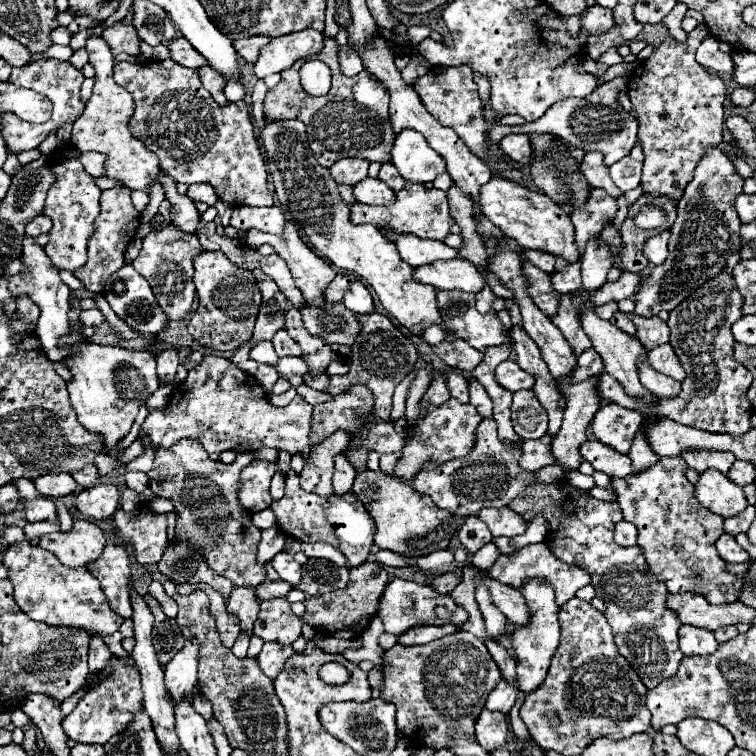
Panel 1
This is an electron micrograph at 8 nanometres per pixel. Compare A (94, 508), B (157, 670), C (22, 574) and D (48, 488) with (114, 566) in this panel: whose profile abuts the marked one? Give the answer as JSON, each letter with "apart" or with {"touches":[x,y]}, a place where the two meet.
{"A":"apart","B":{"touches":[132,604]},"C":{"touches":[104,592]},"D":"apart"}

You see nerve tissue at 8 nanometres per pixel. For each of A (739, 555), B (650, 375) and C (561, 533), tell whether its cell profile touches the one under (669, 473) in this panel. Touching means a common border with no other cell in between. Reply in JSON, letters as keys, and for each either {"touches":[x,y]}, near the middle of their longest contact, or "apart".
{"A":{"touches":[717,548]},"B":"apart","C":{"touches":[650,570]}}

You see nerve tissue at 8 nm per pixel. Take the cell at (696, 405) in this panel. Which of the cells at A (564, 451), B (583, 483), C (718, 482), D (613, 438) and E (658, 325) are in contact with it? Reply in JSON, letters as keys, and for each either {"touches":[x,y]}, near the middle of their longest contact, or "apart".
{"A":{"touches":[594,390]},"B":"apart","C":"apart","D":{"touches":[628,407]},"E":{"touches":[669,331]}}

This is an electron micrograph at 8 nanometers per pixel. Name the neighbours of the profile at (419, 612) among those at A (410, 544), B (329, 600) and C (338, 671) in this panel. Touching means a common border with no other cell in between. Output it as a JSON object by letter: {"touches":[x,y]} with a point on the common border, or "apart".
{"A":"apart","B":{"touches":[380,597]},"C":"apart"}

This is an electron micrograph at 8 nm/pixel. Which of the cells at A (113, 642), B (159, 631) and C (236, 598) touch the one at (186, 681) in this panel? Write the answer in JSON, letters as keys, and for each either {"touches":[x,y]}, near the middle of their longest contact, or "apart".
{"A":"apart","B":{"touches":[176,651]},"C":"apart"}

